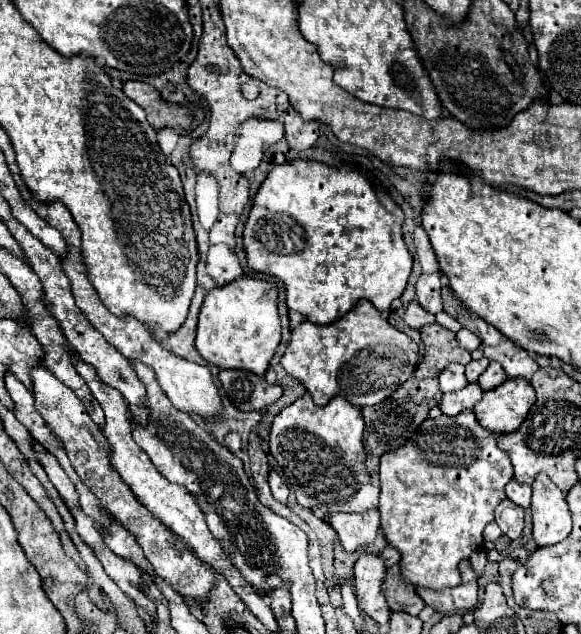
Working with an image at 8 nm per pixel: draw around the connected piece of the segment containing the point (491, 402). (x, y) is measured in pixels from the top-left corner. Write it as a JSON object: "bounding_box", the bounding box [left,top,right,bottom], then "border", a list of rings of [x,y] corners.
{"bounding_box":[474,378,536,434],"border":[[[508,378],[498,388],[484,392],[482,400],[474,406],[474,414],[482,428],[506,434],[520,428],[534,402],[536,392],[528,380]]]}

